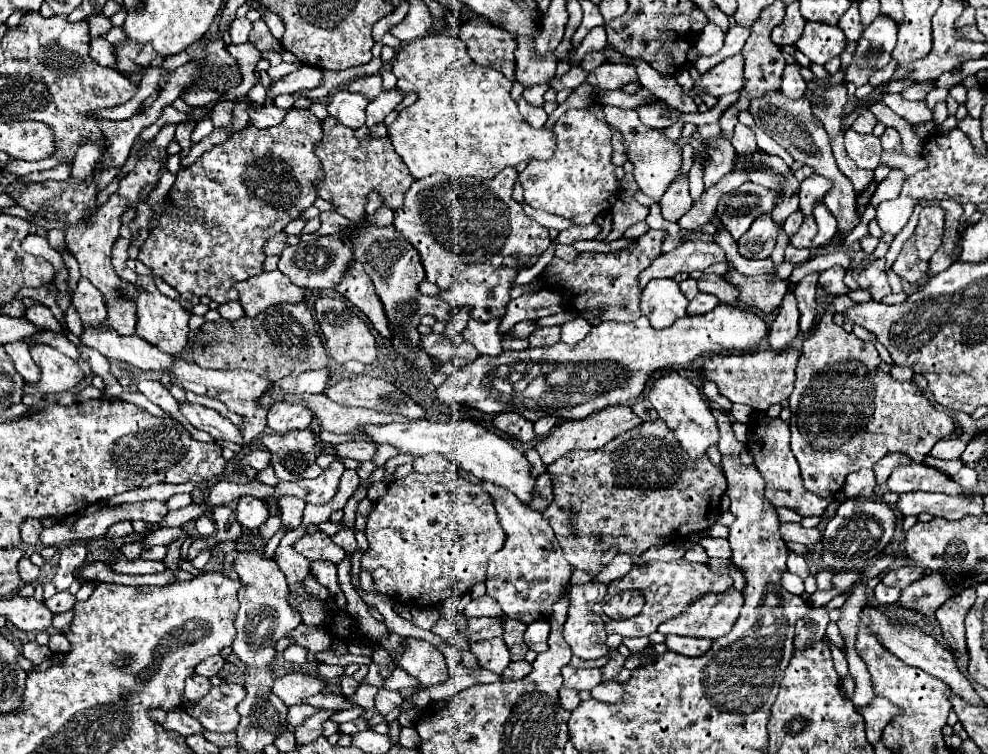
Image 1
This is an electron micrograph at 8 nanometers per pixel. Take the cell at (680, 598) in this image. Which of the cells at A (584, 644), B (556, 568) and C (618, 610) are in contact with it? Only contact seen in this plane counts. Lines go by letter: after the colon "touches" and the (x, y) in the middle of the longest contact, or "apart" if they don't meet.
A: touches (603, 624)
B: apart
C: touches (630, 616)

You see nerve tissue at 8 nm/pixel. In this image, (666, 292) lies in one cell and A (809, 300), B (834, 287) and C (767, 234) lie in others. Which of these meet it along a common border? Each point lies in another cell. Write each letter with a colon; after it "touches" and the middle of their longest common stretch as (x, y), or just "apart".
A: apart
B: apart
C: apart

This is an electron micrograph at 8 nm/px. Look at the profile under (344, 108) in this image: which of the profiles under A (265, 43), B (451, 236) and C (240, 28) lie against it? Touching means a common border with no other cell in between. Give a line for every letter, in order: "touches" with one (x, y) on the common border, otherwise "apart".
A: apart
B: apart
C: apart

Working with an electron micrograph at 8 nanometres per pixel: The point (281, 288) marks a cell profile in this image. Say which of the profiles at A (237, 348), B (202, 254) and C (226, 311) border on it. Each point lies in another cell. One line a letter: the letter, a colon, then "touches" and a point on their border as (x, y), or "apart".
A: touches (271, 305)
B: touches (243, 280)
C: touches (241, 306)

